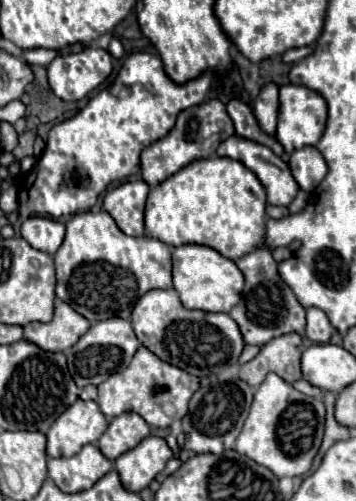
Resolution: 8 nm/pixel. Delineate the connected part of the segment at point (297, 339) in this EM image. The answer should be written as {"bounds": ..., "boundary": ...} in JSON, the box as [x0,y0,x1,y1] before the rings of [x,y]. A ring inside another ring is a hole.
{"bounds":[239,333,303,387],"boundary":[[[289,333],[285,337],[277,337],[269,341],[269,345],[263,345],[259,355],[239,367],[239,377],[243,381],[249,381],[249,385],[259,387],[267,373],[277,373],[281,379],[293,383],[301,379],[301,367],[299,359],[303,353],[303,335]]]}

